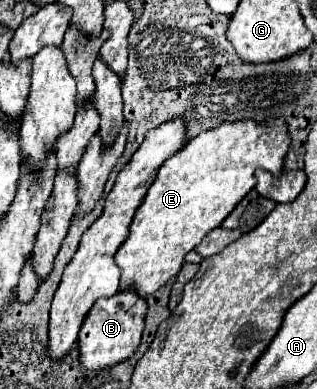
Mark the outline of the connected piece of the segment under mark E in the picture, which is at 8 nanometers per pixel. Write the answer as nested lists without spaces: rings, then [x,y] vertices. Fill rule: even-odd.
[[[281,117],[267,123],[225,121],[211,131],[199,133],[169,157],[135,211],[127,241],[115,255],[121,269],[119,291],[133,287],[141,297],[149,297],[175,277],[185,263],[185,255],[195,249],[209,231],[219,227],[255,187],[257,169],[267,169],[275,177],[283,173],[289,145],[287,123]]]

